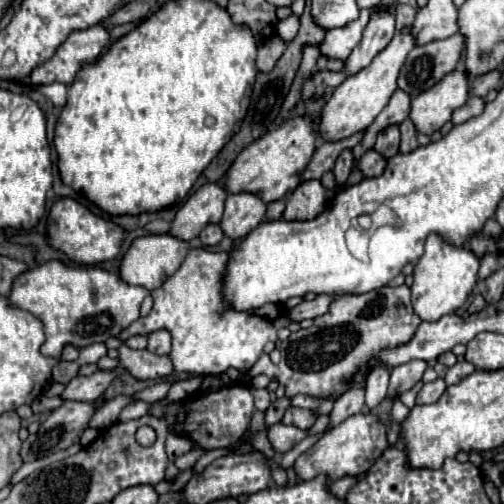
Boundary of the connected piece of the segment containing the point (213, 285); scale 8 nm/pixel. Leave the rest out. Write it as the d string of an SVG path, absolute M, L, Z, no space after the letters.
M191 248L187 258L183 260L183 264L179 266L179 270L167 278L163 282L161 288L153 290L153 308L147 316L141 316L139 320L135 320L131 326L127 326L127 330L121 330L121 334L117 336L119 340L127 340L135 334L147 336L155 330L167 330L173 338L173 348L171 348L171 364L177 372L185 372L185 374L195 374L195 376L209 376L209 374L223 374L229 368L251 368L259 356L263 354L263 348L267 342L275 342L277 340L277 330L281 326L287 326L287 318L285 316L277 316L275 320L271 318L261 318L249 312L235 312L229 310L223 304L223 296L221 296L221 278L225 274L225 264L227 264L229 254L221 252L209 252L203 248Z

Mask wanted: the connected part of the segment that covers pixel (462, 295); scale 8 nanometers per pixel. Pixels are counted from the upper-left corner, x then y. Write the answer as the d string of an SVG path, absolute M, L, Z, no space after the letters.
M431 234L425 242L425 254L415 264L411 302L413 310L421 320L435 322L445 314L453 314L469 298L479 272L479 258L469 248L459 248L443 242L441 236Z

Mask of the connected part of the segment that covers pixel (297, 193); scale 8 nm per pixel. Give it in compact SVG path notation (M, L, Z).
M319 180L303 182L289 194L283 218L285 220L313 220L325 210L327 202L329 202L329 190L325 190Z

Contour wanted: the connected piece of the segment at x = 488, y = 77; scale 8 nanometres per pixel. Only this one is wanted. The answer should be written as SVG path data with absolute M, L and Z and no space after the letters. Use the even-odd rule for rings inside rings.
M493 70L493 72L487 72L487 74L483 74L483 76L473 78L473 80L471 80L471 96L485 98L489 90L497 88L499 78L501 78L501 74L499 74L497 70Z

